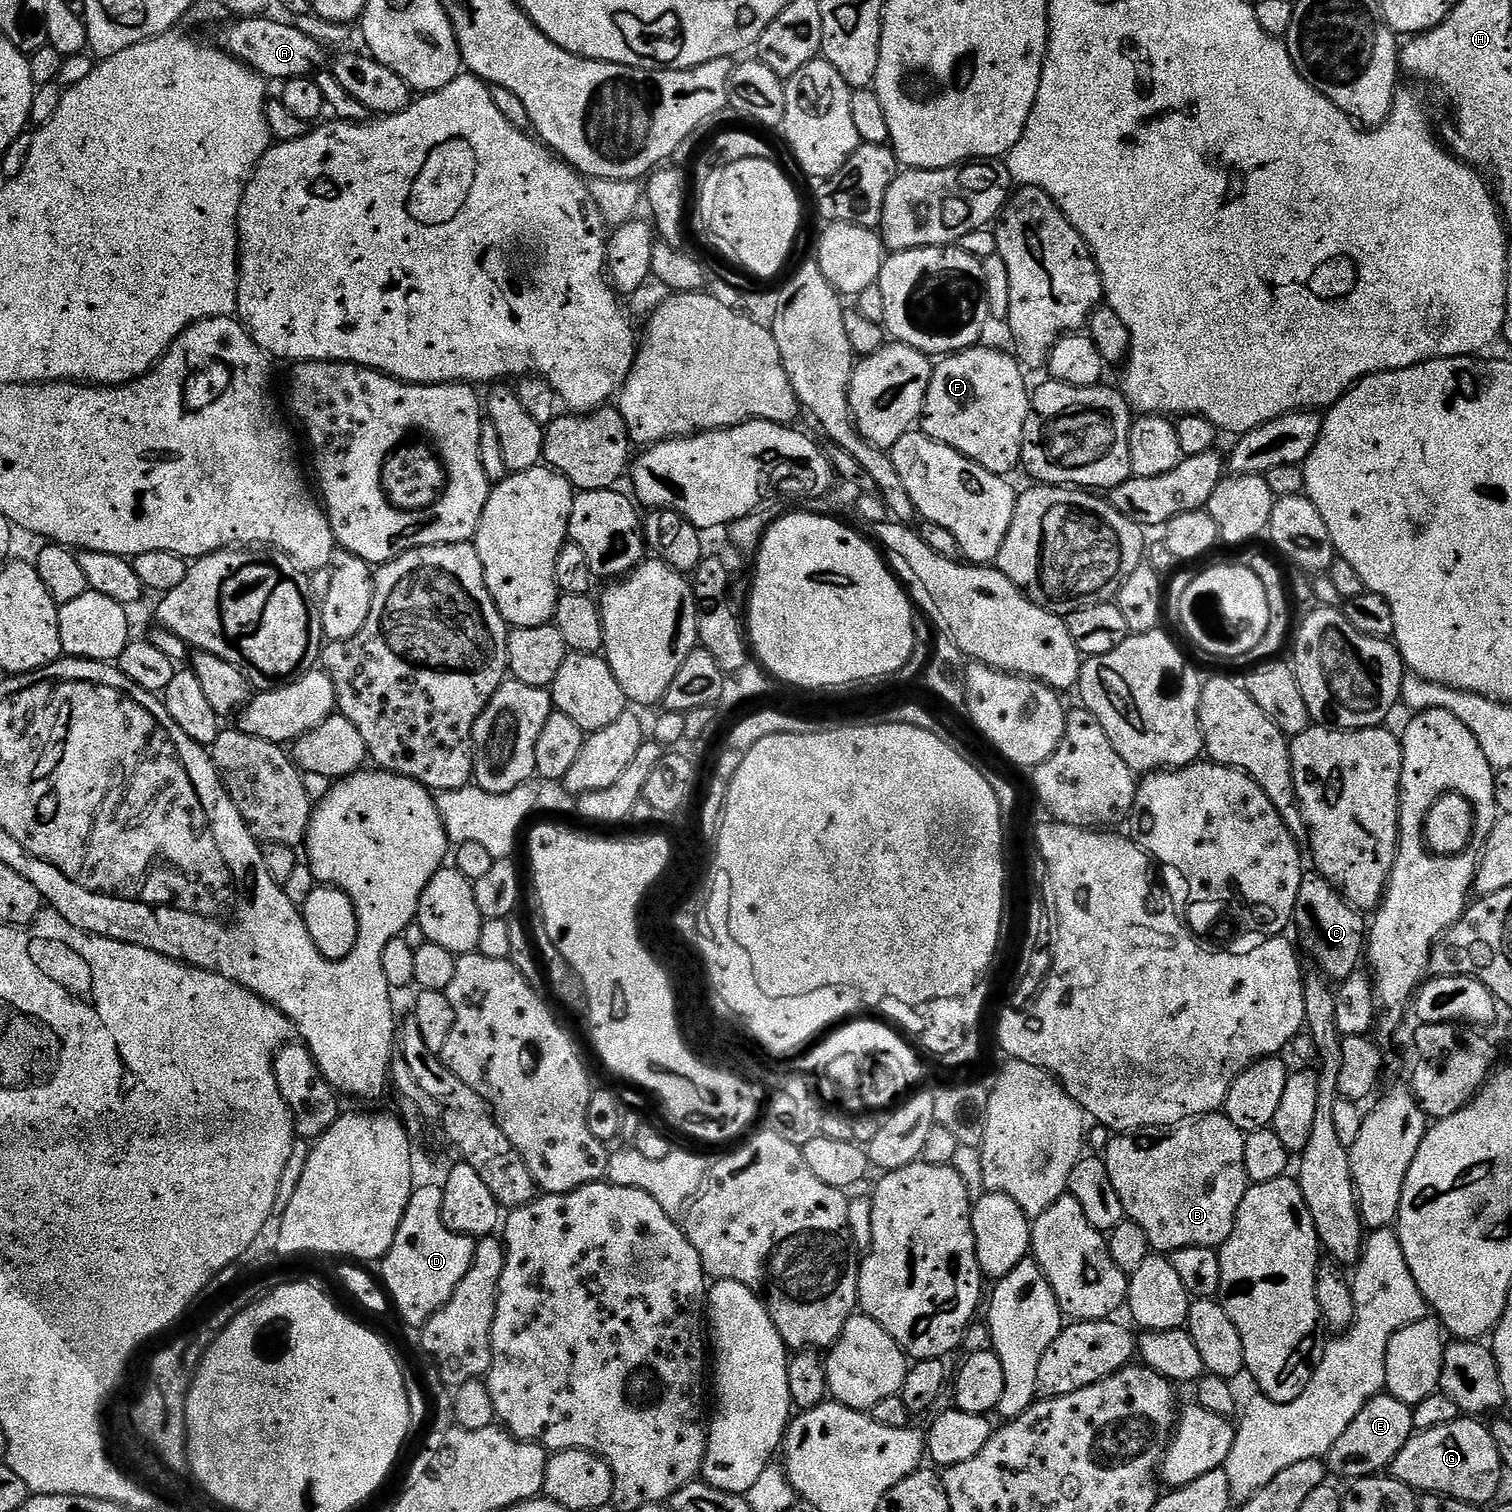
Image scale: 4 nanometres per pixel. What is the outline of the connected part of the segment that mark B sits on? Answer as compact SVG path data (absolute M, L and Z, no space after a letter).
M1212 1112L1208 1116L1197 1116L1185 1123L1175 1125L1159 1134L1116 1134L1111 1137L1108 1148L1102 1153L1102 1159L1106 1170L1110 1170L1110 1182L1114 1182L1114 1190L1118 1198L1122 1198L1124 1215L1132 1220L1146 1233L1149 1249L1156 1254L1171 1254L1189 1248L1190 1246L1202 1246L1203 1248L1219 1249L1230 1238L1234 1230L1234 1222L1238 1214L1238 1206L1242 1206L1242 1198L1250 1186L1246 1174L1246 1162L1244 1161L1244 1138L1245 1133L1230 1122L1230 1118L1220 1112Z

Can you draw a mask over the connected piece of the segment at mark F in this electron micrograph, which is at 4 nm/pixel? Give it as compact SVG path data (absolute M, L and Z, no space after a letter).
M977 346L965 352L953 352L945 356L933 367L930 386L926 390L924 413L921 414L919 427L930 438L958 450L968 460L990 470L996 476L1007 477L1008 472L1021 467L1020 455L1024 441L1024 427L1028 417L1030 387L1024 381L1026 375L1015 355L999 352L996 348Z

